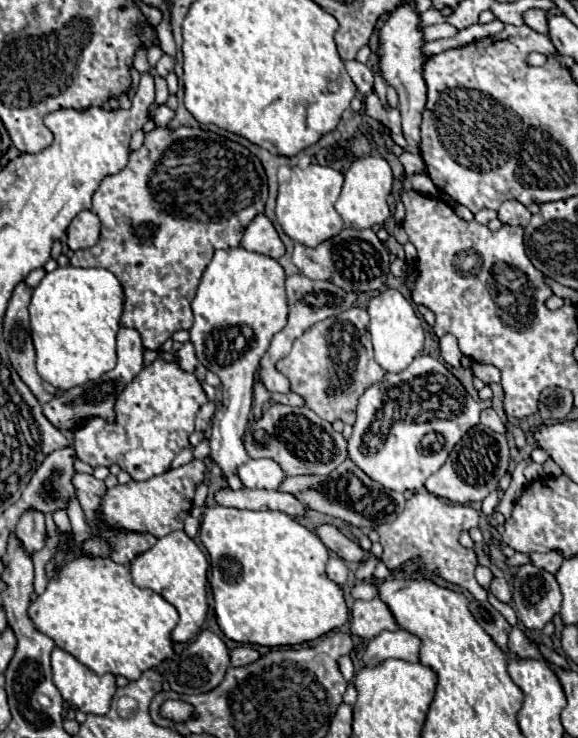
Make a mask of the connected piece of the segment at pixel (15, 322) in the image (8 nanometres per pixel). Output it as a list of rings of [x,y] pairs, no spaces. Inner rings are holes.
[[[21,282],[9,300],[5,324],[3,324],[3,338],[7,342],[7,352],[13,368],[19,372],[21,380],[31,388],[35,398],[43,404],[49,402],[53,396],[43,390],[43,380],[35,370],[35,348],[31,342],[31,328],[29,328],[29,306],[31,290]]]

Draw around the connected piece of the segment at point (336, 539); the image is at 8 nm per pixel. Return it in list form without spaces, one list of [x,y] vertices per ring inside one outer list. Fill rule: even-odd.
[[[321,524],[315,530],[315,536],[329,548],[333,550],[337,556],[341,556],[343,560],[349,562],[363,562],[367,558],[369,552],[361,550],[353,540],[349,540],[345,534],[341,534],[341,530],[337,530],[331,524]]]

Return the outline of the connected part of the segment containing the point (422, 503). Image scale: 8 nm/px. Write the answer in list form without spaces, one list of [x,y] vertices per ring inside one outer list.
[[[415,492],[407,502],[403,512],[391,524],[381,524],[377,528],[379,544],[383,546],[381,560],[389,568],[401,566],[405,560],[413,556],[423,558],[423,568],[427,572],[435,572],[447,582],[453,582],[461,588],[467,588],[475,600],[487,600],[487,590],[475,580],[473,572],[477,566],[477,558],[473,550],[467,550],[459,544],[459,534],[463,530],[475,528],[479,520],[479,512],[471,506],[461,504],[445,504],[437,496],[429,492]]]

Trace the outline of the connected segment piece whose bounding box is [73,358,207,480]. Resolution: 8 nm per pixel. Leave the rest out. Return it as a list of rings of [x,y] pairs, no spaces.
[[[155,360],[151,366],[145,366],[131,384],[123,390],[123,394],[117,398],[115,412],[117,420],[113,424],[101,420],[101,418],[91,418],[83,424],[83,428],[75,430],[75,452],[79,460],[87,462],[91,468],[97,466],[113,466],[119,464],[125,472],[131,474],[133,480],[149,480],[157,474],[163,474],[169,470],[171,460],[189,446],[189,434],[195,430],[195,414],[199,408],[207,402],[207,396],[197,382],[195,374],[183,372],[175,362],[165,362],[165,360]]]

